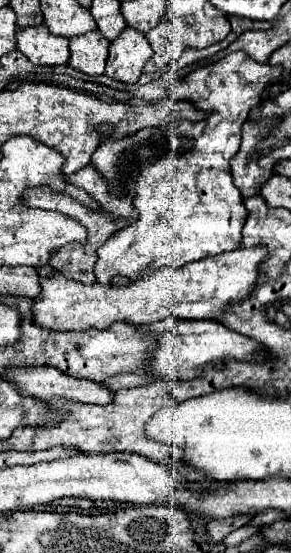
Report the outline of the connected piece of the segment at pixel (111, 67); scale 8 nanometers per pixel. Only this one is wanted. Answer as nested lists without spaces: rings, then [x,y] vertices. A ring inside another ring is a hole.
[[[124,28],[122,34],[114,42],[110,42],[110,54],[104,74],[126,84],[134,84],[138,82],[142,68],[152,54],[152,46],[142,32]]]

